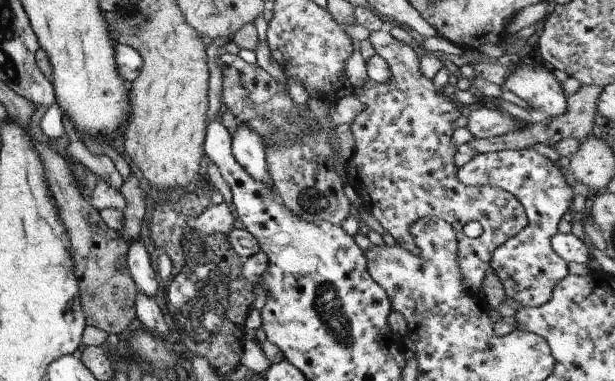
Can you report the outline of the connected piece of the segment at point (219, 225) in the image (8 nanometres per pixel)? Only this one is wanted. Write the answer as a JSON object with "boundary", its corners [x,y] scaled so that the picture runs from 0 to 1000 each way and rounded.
{"boundary":[[[333,530],[335,551],[325,567],[306,577],[306,593],[319,612],[335,614],[364,614],[371,617],[380,601],[379,554],[374,551],[367,530],[361,535],[345,535]]]}

